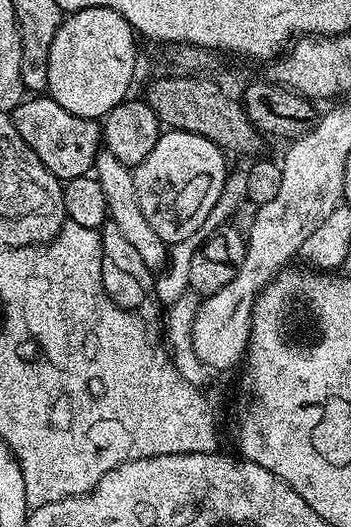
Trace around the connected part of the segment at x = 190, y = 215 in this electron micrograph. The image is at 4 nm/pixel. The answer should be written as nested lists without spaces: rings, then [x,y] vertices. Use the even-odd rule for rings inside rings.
[[[168,129],[160,133],[153,152],[149,152],[149,156],[145,156],[145,160],[141,160],[141,164],[134,167],[131,182],[135,186],[137,204],[141,204],[141,212],[149,228],[153,228],[153,232],[157,232],[163,242],[172,244],[186,238],[194,239],[195,233],[202,231],[205,218],[213,211],[213,204],[218,202],[222,189],[225,188],[229,171],[227,158],[228,155],[219,149],[219,145],[210,142],[205,136],[188,130]]]

